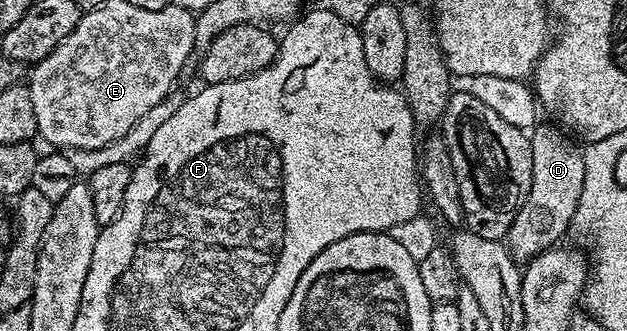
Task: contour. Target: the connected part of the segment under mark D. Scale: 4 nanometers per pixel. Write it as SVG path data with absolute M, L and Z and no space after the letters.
M553 122L544 123L529 132L532 149L532 189L524 205L514 214L514 220L504 240L510 248L510 254L518 261L529 261L550 250L561 240L558 238L566 230L571 230L576 205L584 189L583 148L561 126Z

